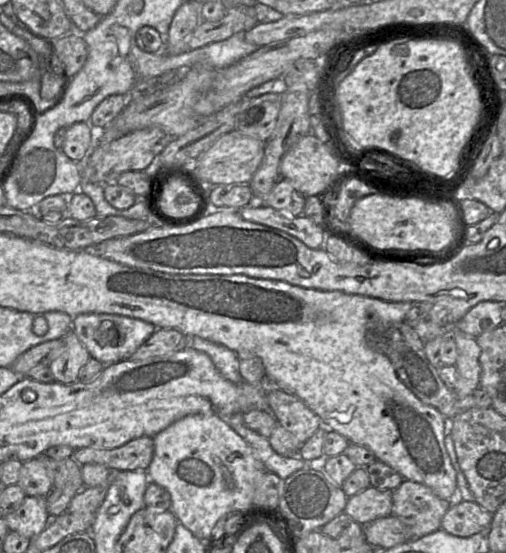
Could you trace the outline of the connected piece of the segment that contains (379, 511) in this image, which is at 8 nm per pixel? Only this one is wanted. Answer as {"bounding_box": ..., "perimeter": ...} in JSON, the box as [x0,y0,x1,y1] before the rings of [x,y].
{"bounding_box":[345,486,393,525],"perimeter":[[[373,486],[348,497],[345,513],[361,525],[392,514],[393,490]]]}

